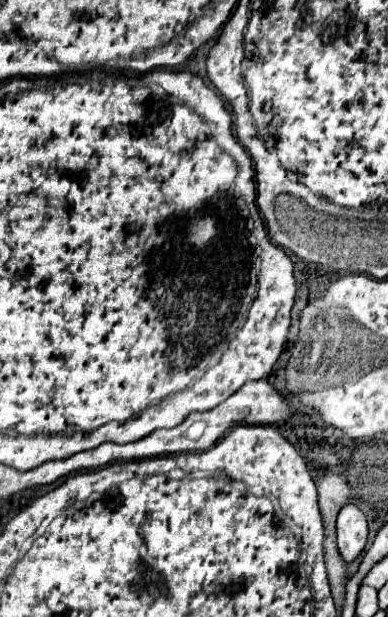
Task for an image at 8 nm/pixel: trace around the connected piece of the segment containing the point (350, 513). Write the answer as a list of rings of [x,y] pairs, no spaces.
[[[345,504],[337,514],[337,546],[345,562],[359,556],[367,542],[367,520],[355,504]]]

